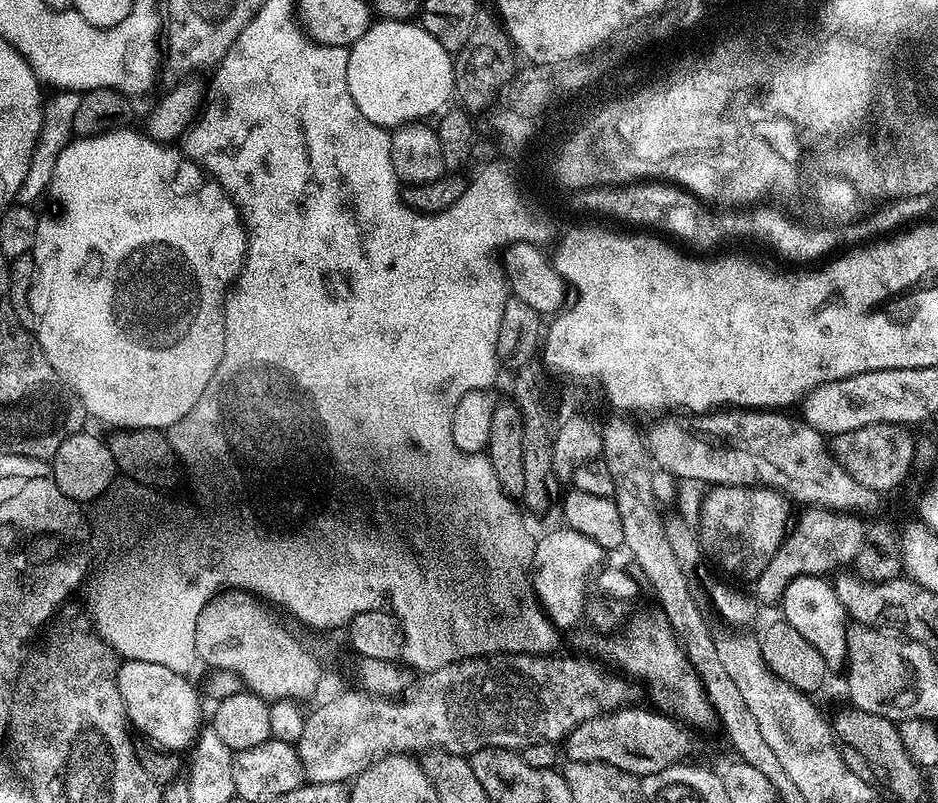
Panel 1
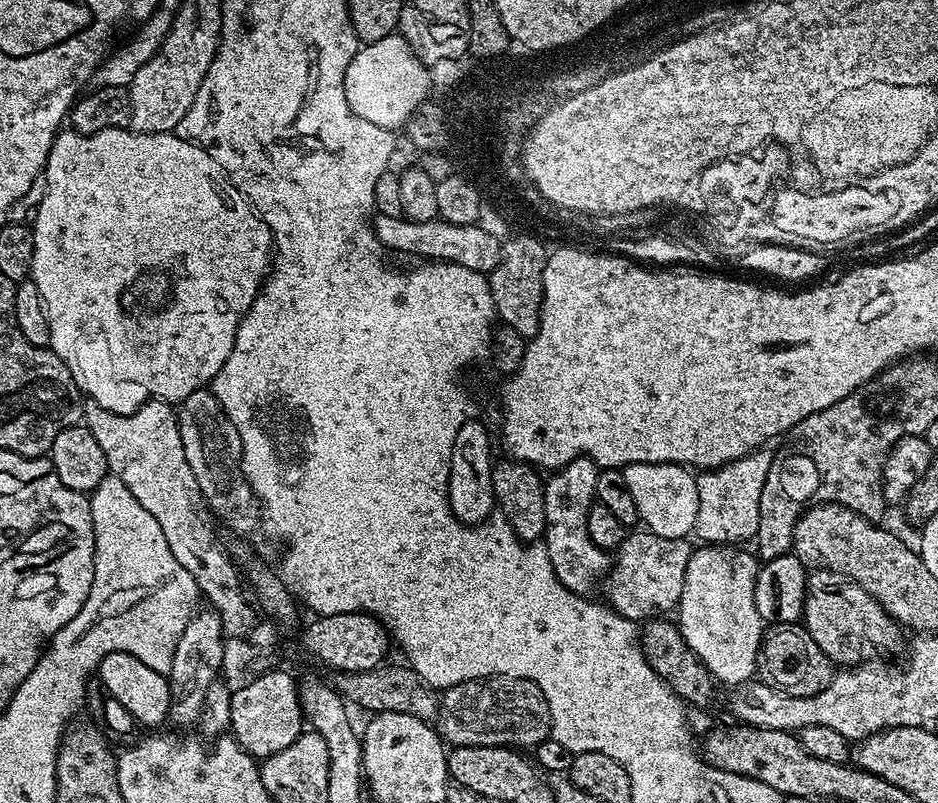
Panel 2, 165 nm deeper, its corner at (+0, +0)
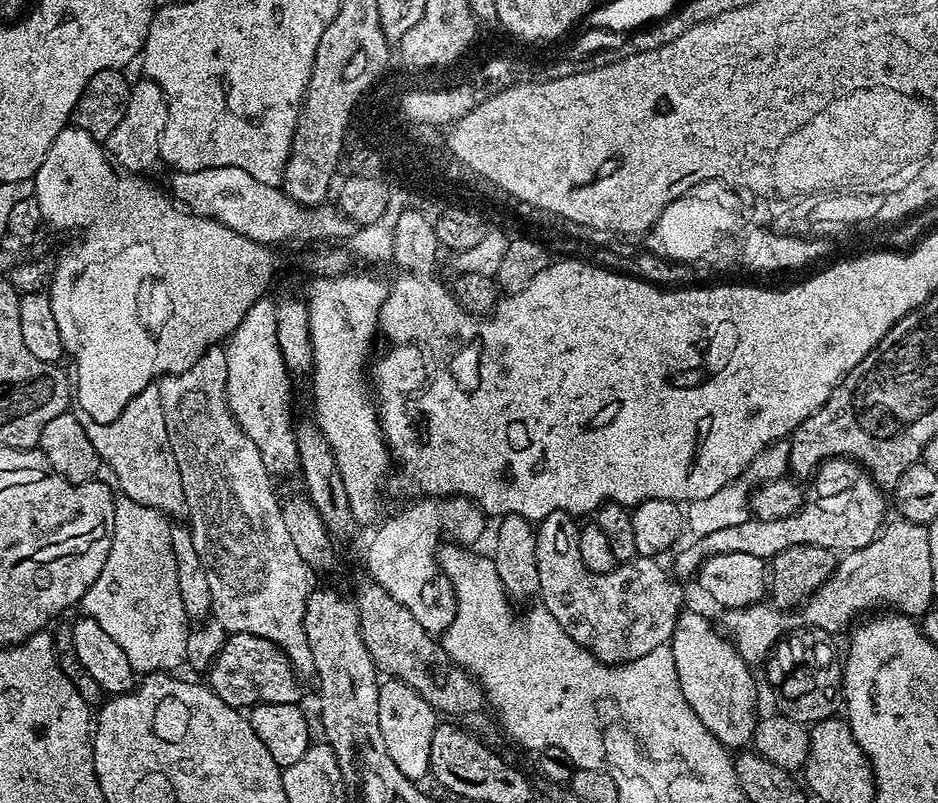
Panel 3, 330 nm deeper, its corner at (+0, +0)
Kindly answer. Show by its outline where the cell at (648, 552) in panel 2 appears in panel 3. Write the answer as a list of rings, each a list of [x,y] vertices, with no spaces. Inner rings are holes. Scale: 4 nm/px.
[[[838,456],[834,460],[823,461],[811,477],[804,493],[804,505],[788,516],[777,516],[775,520],[749,518],[736,526],[723,527],[713,533],[693,539],[689,548],[684,548],[676,556],[675,575],[695,577],[700,571],[700,563],[714,554],[754,554],[754,558],[771,561],[782,550],[790,546],[822,546],[837,553],[845,554],[866,547],[886,524],[884,518],[885,493],[861,464]]]

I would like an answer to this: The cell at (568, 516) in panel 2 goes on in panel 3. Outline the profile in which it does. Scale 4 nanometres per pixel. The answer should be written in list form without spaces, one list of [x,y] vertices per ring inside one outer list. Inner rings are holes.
[[[571,512],[546,514],[546,518],[539,521],[536,534],[540,583],[538,600],[542,607],[554,614],[554,618],[558,618],[558,626],[562,626],[562,630],[566,630],[570,638],[574,638],[588,652],[593,652],[603,664],[625,664],[642,658],[642,654],[650,654],[650,650],[658,646],[668,644],[685,607],[681,581],[673,578],[670,572],[668,577],[668,572],[659,564],[659,559],[640,555],[633,560],[617,563],[610,574],[594,574],[586,570],[586,566],[582,566],[582,554],[578,554],[579,533],[580,524]]]

